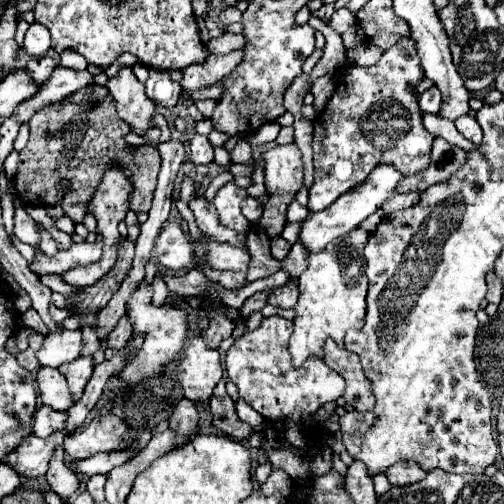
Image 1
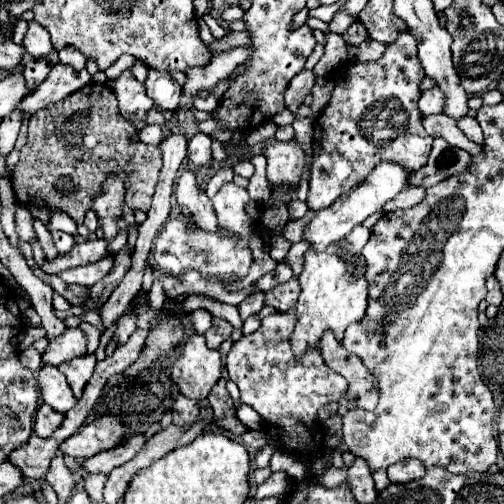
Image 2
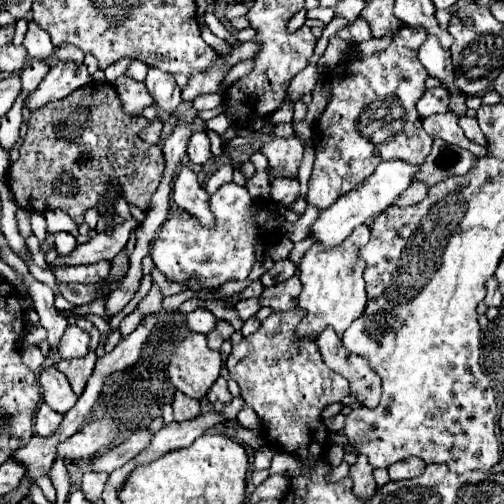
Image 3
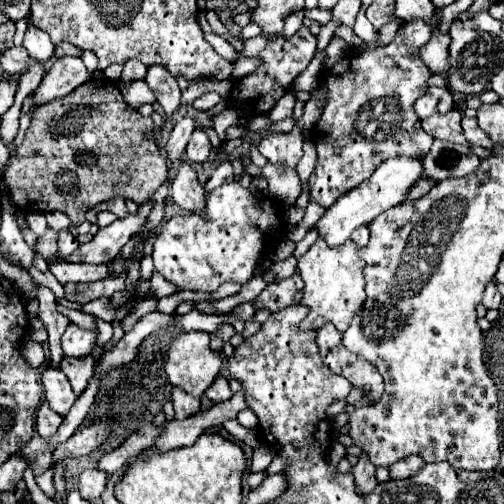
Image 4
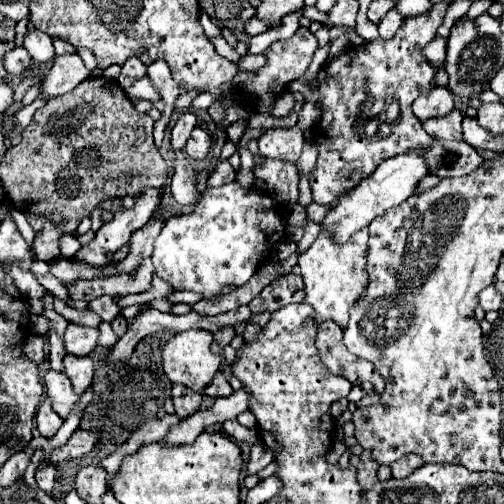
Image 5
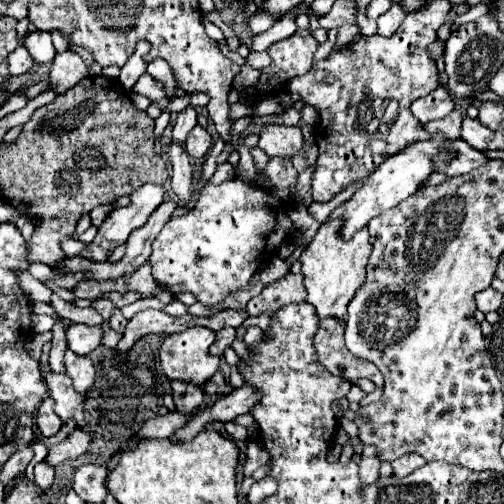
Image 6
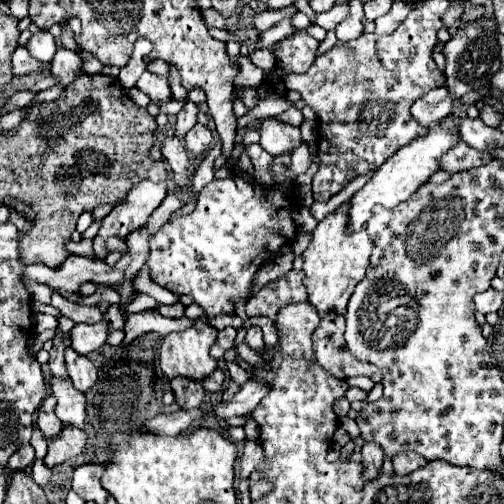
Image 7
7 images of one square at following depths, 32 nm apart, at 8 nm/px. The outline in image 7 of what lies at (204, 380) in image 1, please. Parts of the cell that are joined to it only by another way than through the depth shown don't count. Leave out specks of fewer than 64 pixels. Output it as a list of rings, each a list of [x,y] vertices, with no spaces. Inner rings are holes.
[[[194,324],[192,328],[184,330],[184,332],[172,332],[162,340],[160,346],[160,368],[162,372],[172,380],[172,378],[192,378],[192,380],[204,380],[204,376],[208,376],[208,372],[214,372],[218,368],[218,360],[212,358],[210,346],[216,342],[216,330],[208,324]]]

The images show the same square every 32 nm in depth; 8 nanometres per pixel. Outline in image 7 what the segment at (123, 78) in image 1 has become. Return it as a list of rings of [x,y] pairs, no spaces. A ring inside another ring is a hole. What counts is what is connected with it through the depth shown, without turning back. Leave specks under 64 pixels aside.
[[[144,72],[140,76],[140,80],[136,82],[136,88],[140,92],[144,92],[152,102],[166,102],[172,98],[172,92],[170,92],[170,86],[168,86],[168,80],[162,78],[162,76],[156,76],[156,74],[150,74],[150,72]]]

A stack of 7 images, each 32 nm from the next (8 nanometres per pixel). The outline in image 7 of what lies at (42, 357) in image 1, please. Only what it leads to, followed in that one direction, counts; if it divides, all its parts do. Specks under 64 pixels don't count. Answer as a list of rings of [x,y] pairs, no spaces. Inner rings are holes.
[[[102,320],[98,324],[76,324],[70,332],[70,348],[78,354],[88,354],[104,346],[108,336],[108,322]]]

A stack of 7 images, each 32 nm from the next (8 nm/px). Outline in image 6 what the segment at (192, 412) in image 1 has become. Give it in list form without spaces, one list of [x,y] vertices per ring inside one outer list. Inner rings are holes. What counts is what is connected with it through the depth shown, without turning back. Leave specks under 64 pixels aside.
[[[172,382],[172,398],[174,398],[174,404],[176,404],[178,412],[190,414],[202,404],[204,392],[202,392],[202,388],[196,388],[192,384]]]

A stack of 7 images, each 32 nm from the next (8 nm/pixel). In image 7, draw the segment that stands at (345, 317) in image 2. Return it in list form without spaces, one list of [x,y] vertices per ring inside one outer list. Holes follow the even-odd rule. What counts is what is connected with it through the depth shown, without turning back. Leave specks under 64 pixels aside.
[[[342,204],[334,214],[328,214],[318,228],[314,230],[310,246],[304,250],[304,286],[308,290],[308,302],[316,306],[318,314],[324,316],[328,312],[346,314],[346,304],[356,288],[356,284],[364,278],[368,268],[368,258],[372,252],[372,240],[366,232],[346,232],[346,216],[348,204]]]

